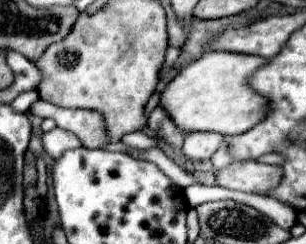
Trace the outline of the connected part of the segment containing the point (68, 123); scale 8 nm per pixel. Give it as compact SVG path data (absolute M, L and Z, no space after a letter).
M34 101L30 105L30 115L42 117L42 119L54 119L60 129L72 131L82 139L84 147L102 147L106 145L106 133L102 125L102 117L96 111L86 109L64 109L58 105L52 105L48 101Z

